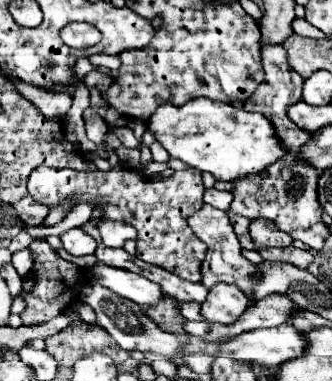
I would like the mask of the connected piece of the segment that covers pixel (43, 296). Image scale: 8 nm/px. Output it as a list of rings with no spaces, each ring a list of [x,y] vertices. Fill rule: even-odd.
[[[32,241],[30,243],[30,251],[32,251],[32,255],[34,255],[34,273],[36,273],[36,285],[34,285],[34,291],[30,293],[30,295],[26,295],[26,311],[22,313],[22,321],[24,321],[24,325],[42,325],[42,323],[46,323],[46,321],[50,321],[52,317],[56,317],[56,315],[60,315],[64,309],[68,309],[70,305],[72,305],[72,301],[76,299],[76,297],[72,297],[72,299],[64,299],[64,289],[68,289],[68,285],[64,285],[64,281],[58,277],[58,255],[56,255],[56,251],[46,243],[46,241]]]

